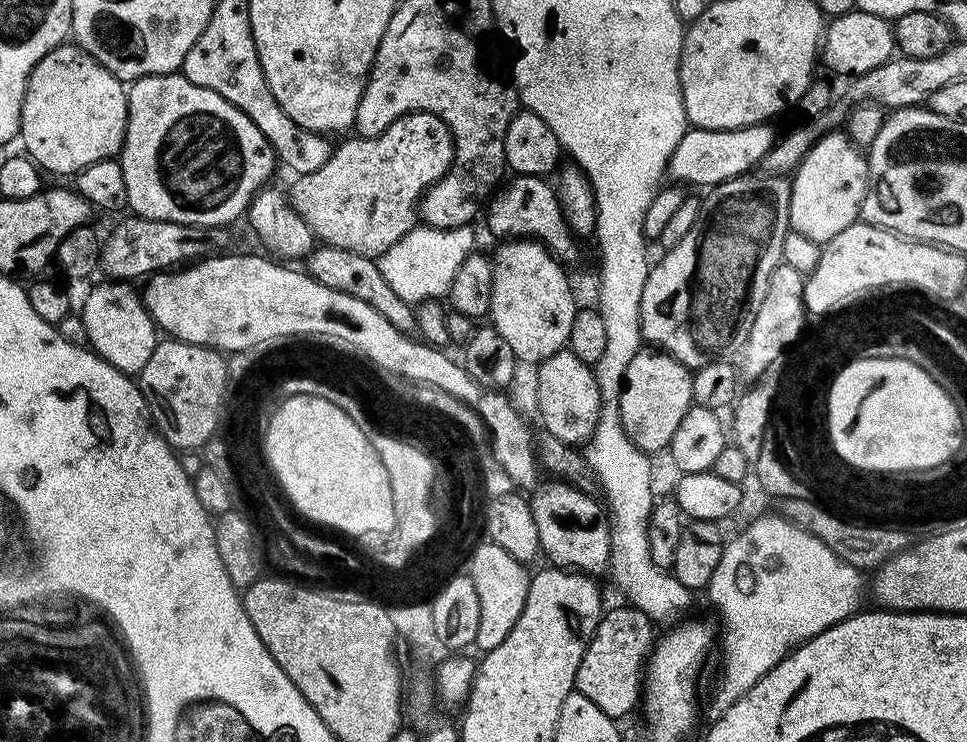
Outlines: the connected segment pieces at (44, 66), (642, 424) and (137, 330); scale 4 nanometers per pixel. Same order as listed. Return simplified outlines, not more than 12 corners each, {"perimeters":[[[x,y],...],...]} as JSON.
{"perimeters":[[[75,42],[28,79],[23,151],[71,177],[124,147],[125,85]],[[663,350],[626,366],[620,417],[643,452],[667,449],[693,407],[692,372]],[[108,280],[80,309],[88,342],[120,372],[160,341],[138,292]]]}

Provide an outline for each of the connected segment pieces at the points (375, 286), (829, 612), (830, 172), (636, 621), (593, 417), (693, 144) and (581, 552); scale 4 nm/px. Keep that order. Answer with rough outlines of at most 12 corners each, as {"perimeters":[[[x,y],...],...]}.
{"perimeters":[[[320,246],[306,271],[322,286],[374,306],[390,326],[416,332],[415,307],[373,257]],[[779,514],[725,543],[726,711],[853,615],[861,569]],[[826,133],[790,176],[791,231],[817,242],[857,223],[868,161]],[[632,605],[601,615],[575,675],[615,720],[637,707],[656,641]],[[565,350],[540,361],[543,431],[587,445],[600,417],[593,365]],[[771,123],[689,127],[667,175],[713,186],[751,173],[778,140]],[[541,483],[528,500],[543,559],[607,573],[612,526],[595,495]]]}

